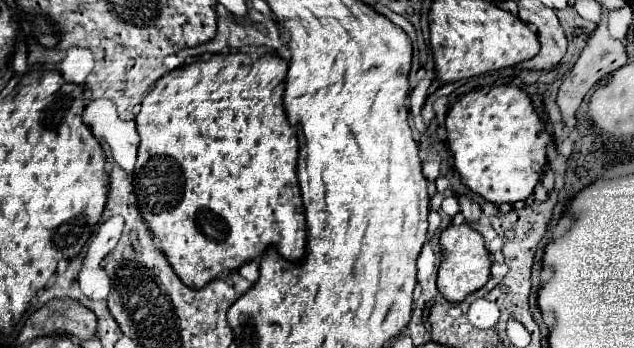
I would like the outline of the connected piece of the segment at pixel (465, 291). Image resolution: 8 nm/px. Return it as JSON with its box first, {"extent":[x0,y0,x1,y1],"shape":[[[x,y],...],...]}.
{"extent":[437,223,491,301],"shape":[[[467,223],[461,225],[449,225],[441,233],[441,263],[439,263],[439,277],[437,277],[437,289],[447,301],[463,301],[469,293],[481,289],[489,279],[489,267],[491,259],[485,249],[483,237]]]}

